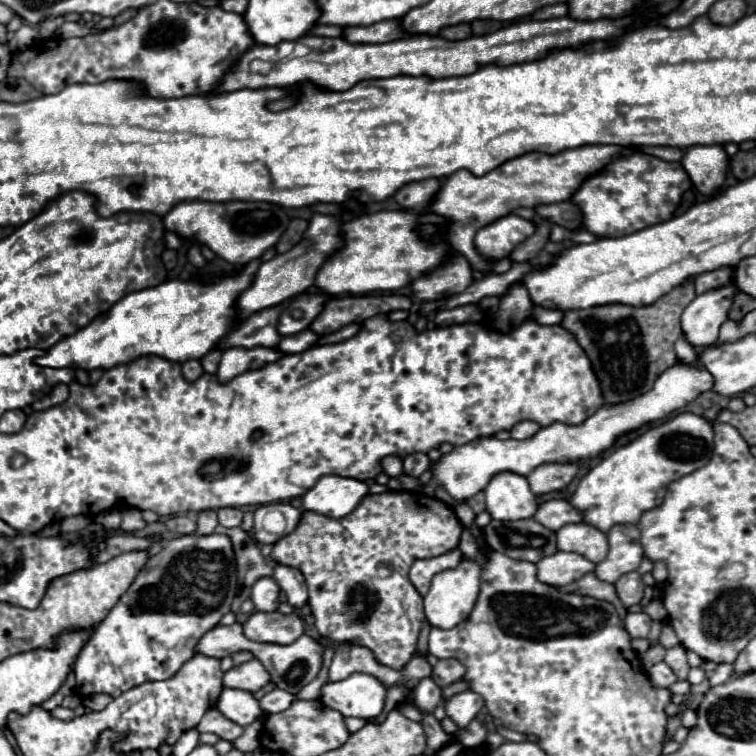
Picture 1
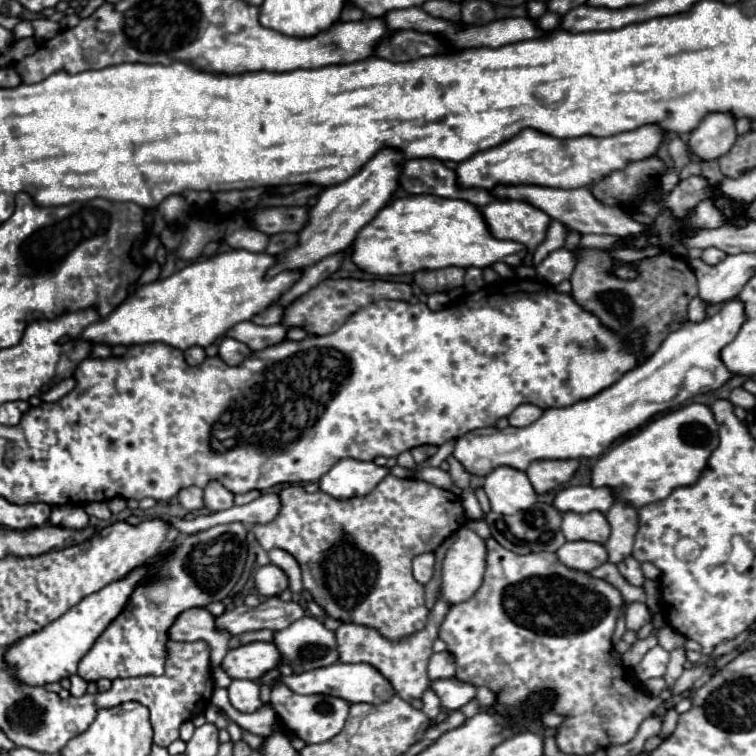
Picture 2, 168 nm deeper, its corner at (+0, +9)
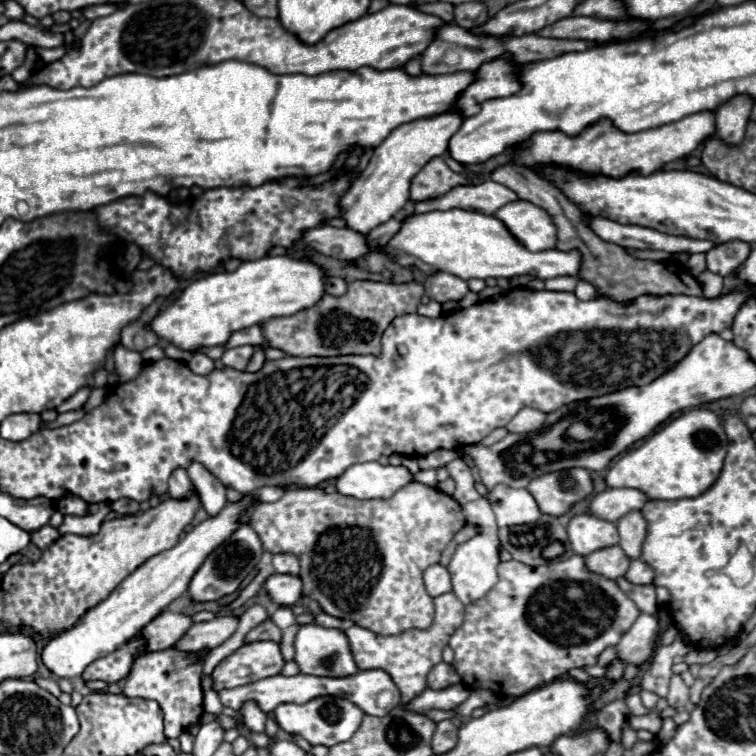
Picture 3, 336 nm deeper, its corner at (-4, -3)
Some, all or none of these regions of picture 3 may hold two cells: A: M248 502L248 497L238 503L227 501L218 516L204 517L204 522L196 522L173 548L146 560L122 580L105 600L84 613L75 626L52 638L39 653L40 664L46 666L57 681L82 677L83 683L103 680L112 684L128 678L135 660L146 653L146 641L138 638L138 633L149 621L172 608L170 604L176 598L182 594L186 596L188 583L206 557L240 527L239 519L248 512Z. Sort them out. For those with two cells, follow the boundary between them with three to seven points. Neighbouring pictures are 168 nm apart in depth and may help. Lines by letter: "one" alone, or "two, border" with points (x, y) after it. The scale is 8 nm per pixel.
A: two, border (137, 638), (128, 639), (106, 655), (94, 659), (83, 670), (81, 676)

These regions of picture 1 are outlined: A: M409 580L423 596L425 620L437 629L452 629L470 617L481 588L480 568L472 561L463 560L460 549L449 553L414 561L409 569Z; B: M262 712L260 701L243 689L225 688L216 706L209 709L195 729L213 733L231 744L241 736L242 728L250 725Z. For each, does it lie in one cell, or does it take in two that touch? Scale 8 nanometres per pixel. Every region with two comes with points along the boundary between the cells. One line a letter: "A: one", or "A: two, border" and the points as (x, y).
A: two, border (463, 560), (454, 568), (438, 572), (431, 579), (429, 588), (424, 596)
B: two, border (214, 708), (217, 708), (241, 728)

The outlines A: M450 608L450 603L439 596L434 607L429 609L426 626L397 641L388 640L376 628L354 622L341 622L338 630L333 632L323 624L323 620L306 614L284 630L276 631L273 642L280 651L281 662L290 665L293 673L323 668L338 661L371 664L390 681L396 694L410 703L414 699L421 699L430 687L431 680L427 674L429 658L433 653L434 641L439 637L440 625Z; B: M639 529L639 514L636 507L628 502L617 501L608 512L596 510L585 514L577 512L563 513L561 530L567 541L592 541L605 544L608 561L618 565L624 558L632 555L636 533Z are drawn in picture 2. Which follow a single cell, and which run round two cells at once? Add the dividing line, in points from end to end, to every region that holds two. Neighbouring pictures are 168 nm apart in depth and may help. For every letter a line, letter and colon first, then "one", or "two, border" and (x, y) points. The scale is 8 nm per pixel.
A: two, border (335, 632), (337, 646), (339, 660)
B: two, border (605, 513), (610, 526), (609, 536), (605, 543)

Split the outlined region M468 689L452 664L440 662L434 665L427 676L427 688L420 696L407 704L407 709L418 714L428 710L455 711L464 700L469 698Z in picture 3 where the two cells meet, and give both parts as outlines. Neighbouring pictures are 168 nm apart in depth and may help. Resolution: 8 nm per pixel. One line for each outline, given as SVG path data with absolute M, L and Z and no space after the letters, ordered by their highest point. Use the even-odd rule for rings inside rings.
M442 661L428 672L427 687L433 690L441 690L458 683L461 683L461 678L452 664Z
M464 683L448 686L441 690L433 690L427 687L420 696L407 704L407 709L418 714L425 714L428 710L455 711L464 700L469 698L471 689Z

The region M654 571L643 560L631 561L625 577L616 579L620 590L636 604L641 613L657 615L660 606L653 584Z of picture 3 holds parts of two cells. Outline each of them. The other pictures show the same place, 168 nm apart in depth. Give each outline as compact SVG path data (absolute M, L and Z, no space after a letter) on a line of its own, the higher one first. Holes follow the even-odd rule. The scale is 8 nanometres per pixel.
M636 559L631 561L625 577L626 580L632 584L652 584L654 580L654 571L643 560Z
M619 577L615 582L620 590L636 604L641 613L657 615L660 606L656 600L656 592L653 583L636 585L628 582L626 577Z

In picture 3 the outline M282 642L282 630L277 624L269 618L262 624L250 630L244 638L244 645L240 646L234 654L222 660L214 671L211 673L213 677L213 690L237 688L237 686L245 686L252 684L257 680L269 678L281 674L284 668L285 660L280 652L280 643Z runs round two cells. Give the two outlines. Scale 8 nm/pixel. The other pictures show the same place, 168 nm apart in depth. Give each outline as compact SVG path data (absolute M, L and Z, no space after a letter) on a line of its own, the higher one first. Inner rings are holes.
M269 618L262 624L256 626L253 630L250 630L244 638L244 644L251 644L251 642L261 642L271 640L280 645L282 642L282 630L278 628L277 624Z
M271 640L240 646L214 668L213 690L237 688L281 674L285 660L280 651L280 646Z

